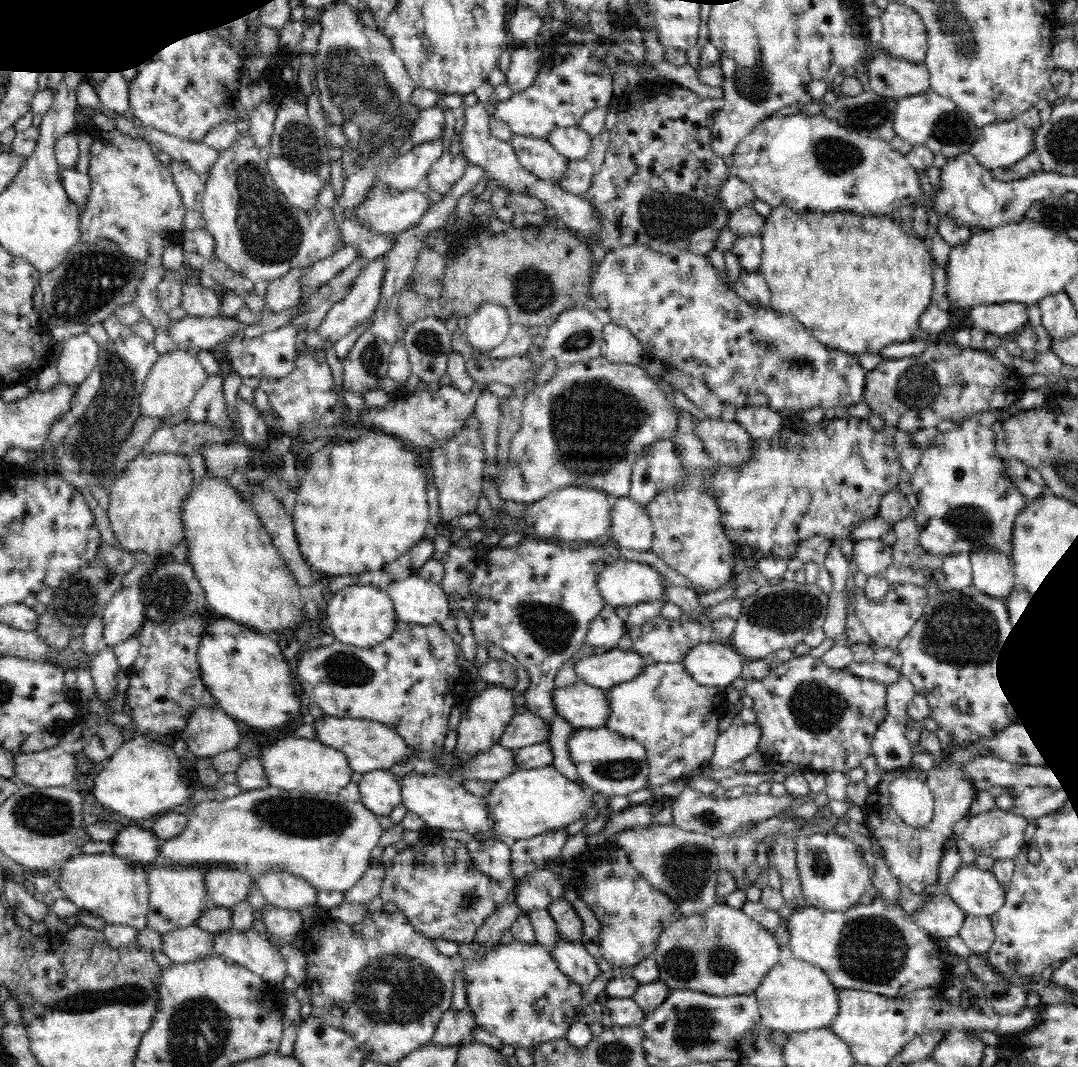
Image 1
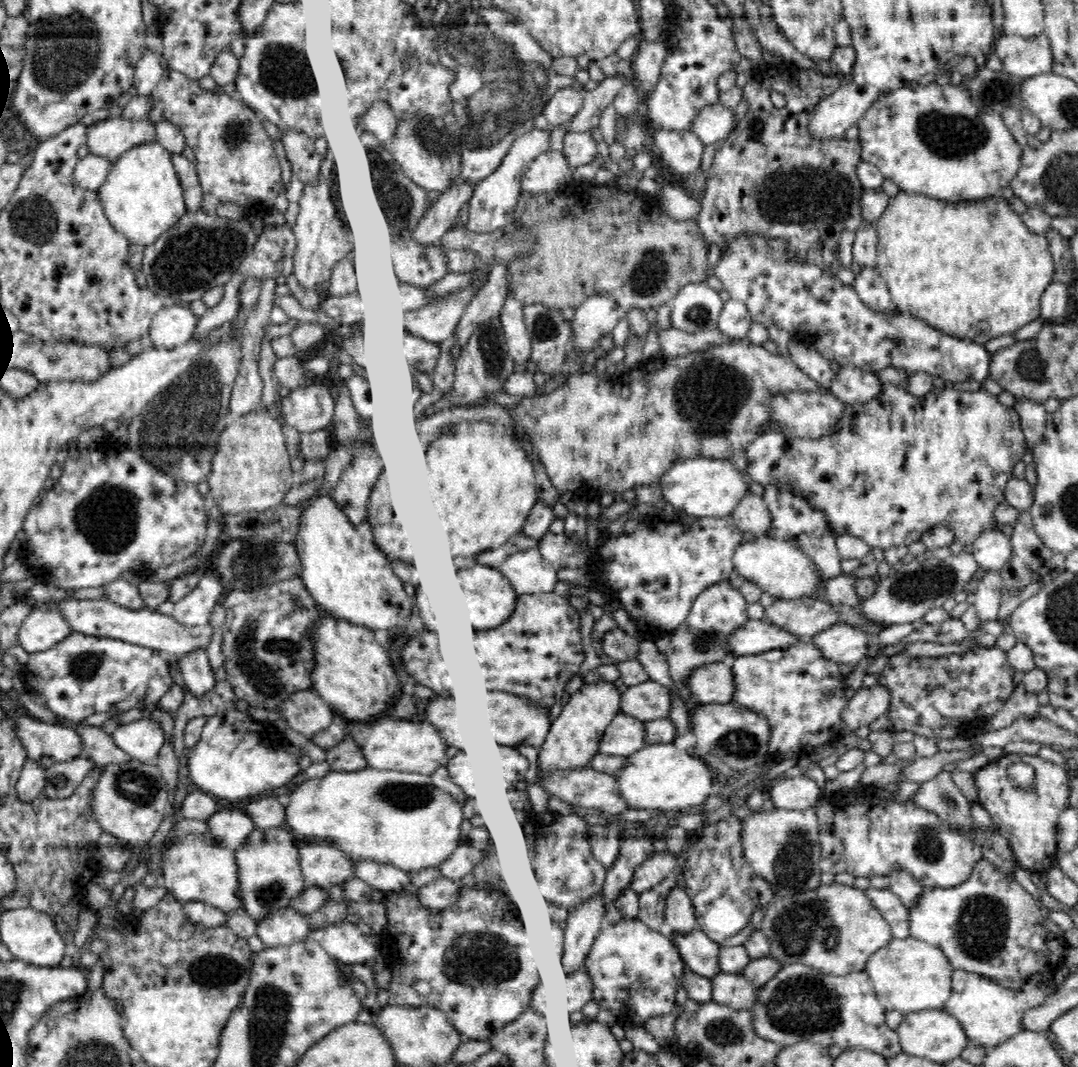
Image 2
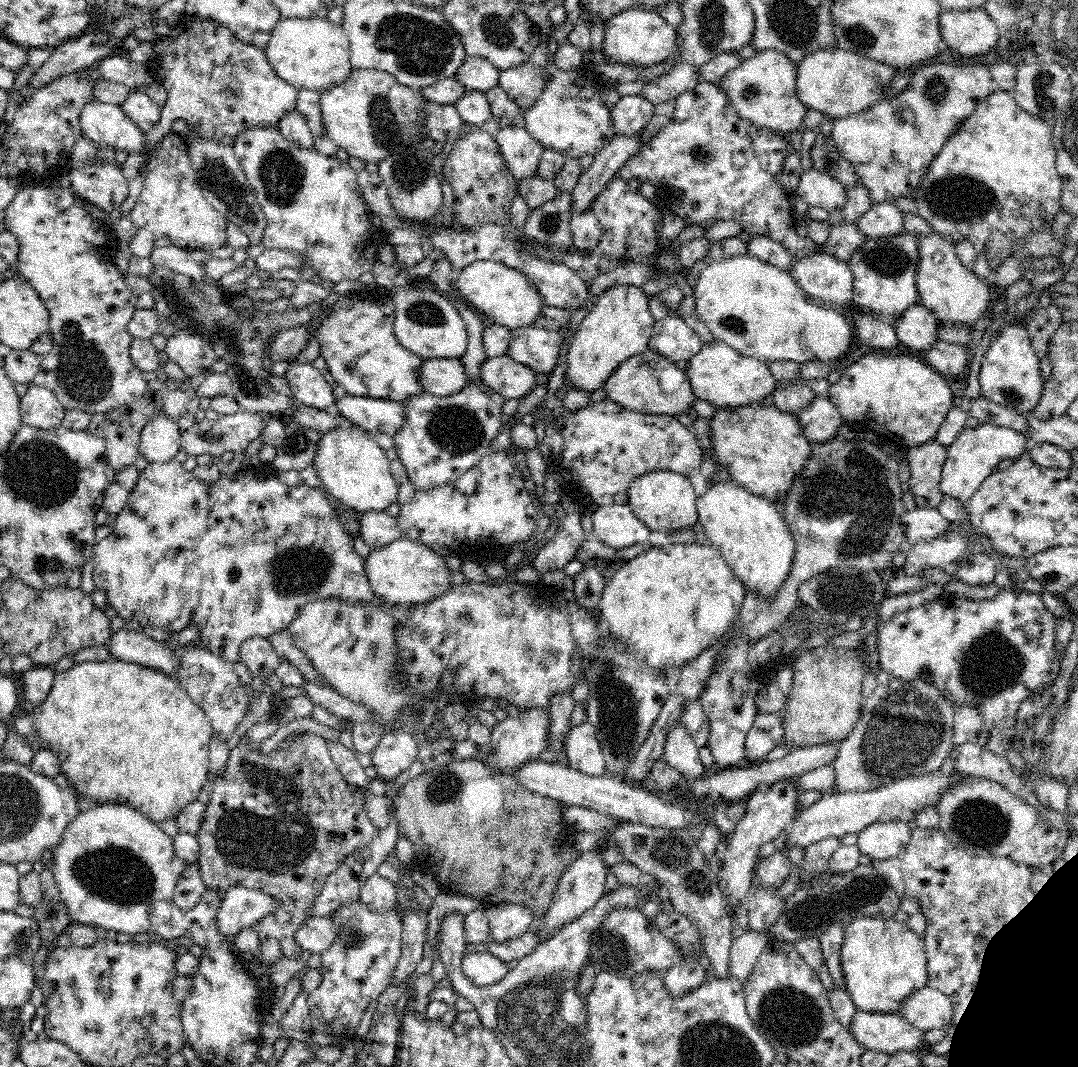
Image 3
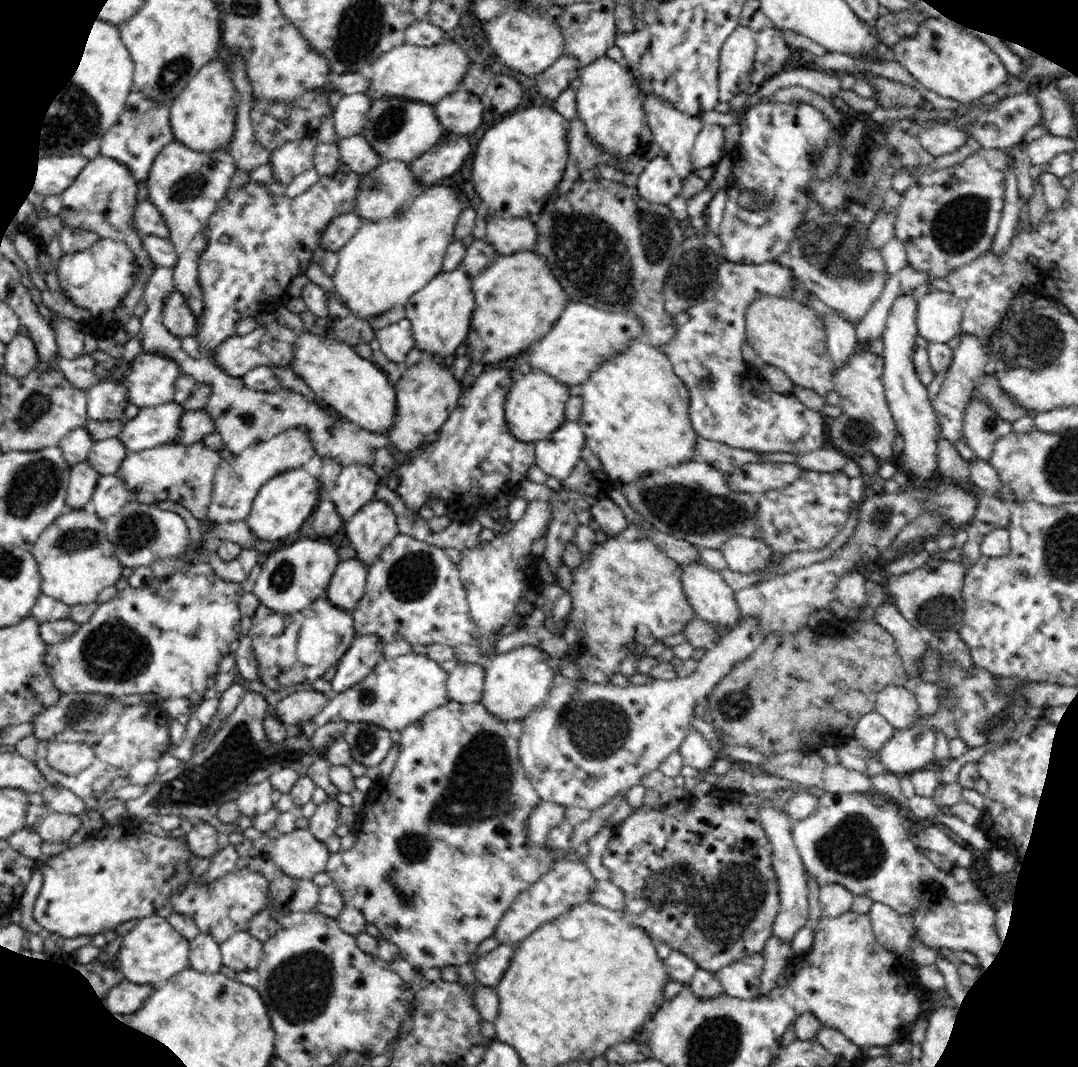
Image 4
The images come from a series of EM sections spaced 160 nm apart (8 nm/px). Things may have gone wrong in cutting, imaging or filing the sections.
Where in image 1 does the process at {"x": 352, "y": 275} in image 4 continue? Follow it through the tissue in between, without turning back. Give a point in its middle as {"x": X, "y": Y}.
{"x": 320, "y": 836}

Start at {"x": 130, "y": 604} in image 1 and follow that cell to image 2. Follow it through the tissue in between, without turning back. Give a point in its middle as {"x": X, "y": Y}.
{"x": 196, "y": 608}

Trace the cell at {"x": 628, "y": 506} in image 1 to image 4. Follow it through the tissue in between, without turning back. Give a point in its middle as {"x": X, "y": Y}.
{"x": 464, "y": 684}

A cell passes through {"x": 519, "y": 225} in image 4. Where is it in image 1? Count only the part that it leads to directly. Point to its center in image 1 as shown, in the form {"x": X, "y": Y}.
{"x": 210, "y": 731}

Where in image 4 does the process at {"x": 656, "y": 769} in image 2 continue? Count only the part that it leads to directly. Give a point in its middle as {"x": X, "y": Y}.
{"x": 283, "y": 503}

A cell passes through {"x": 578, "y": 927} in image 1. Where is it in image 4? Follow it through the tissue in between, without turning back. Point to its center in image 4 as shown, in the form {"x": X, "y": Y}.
{"x": 151, "y": 428}

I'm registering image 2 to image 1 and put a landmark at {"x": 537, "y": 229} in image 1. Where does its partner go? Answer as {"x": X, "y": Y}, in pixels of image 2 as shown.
{"x": 657, "y": 199}

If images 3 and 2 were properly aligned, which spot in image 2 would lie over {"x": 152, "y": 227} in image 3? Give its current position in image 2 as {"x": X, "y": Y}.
{"x": 1046, "y": 778}

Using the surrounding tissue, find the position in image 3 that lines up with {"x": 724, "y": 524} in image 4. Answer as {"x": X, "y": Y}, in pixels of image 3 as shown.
{"x": 611, "y": 704}

